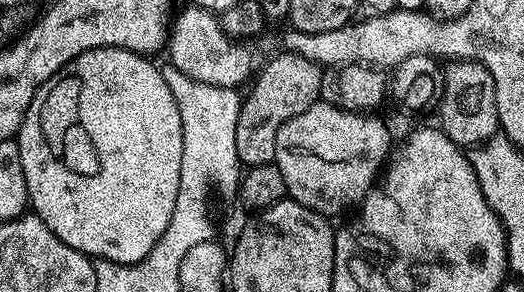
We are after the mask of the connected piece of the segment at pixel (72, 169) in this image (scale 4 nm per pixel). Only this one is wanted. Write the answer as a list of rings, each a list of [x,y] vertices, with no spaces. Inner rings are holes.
[[[94,48],[88,52],[82,52],[77,58],[69,61],[57,74],[53,74],[53,78],[46,80],[41,86],[41,90],[37,90],[37,94],[25,114],[23,124],[19,128],[17,139],[19,149],[21,150],[21,166],[25,170],[30,211],[34,215],[39,216],[41,222],[45,222],[45,226],[49,226],[49,230],[53,230],[53,234],[57,234],[57,238],[61,238],[61,242],[65,242],[65,246],[73,246],[73,250],[84,252],[86,256],[95,260],[108,260],[118,264],[136,264],[141,262],[149,254],[149,250],[153,250],[153,246],[157,246],[157,240],[161,238],[161,234],[165,234],[165,230],[169,226],[169,218],[173,218],[173,206],[177,206],[177,190],[181,186],[181,110],[177,110],[177,101],[173,98],[173,90],[169,90],[169,85],[165,83],[160,65],[150,64],[147,60],[150,59],[146,55],[130,52],[127,48]]]

